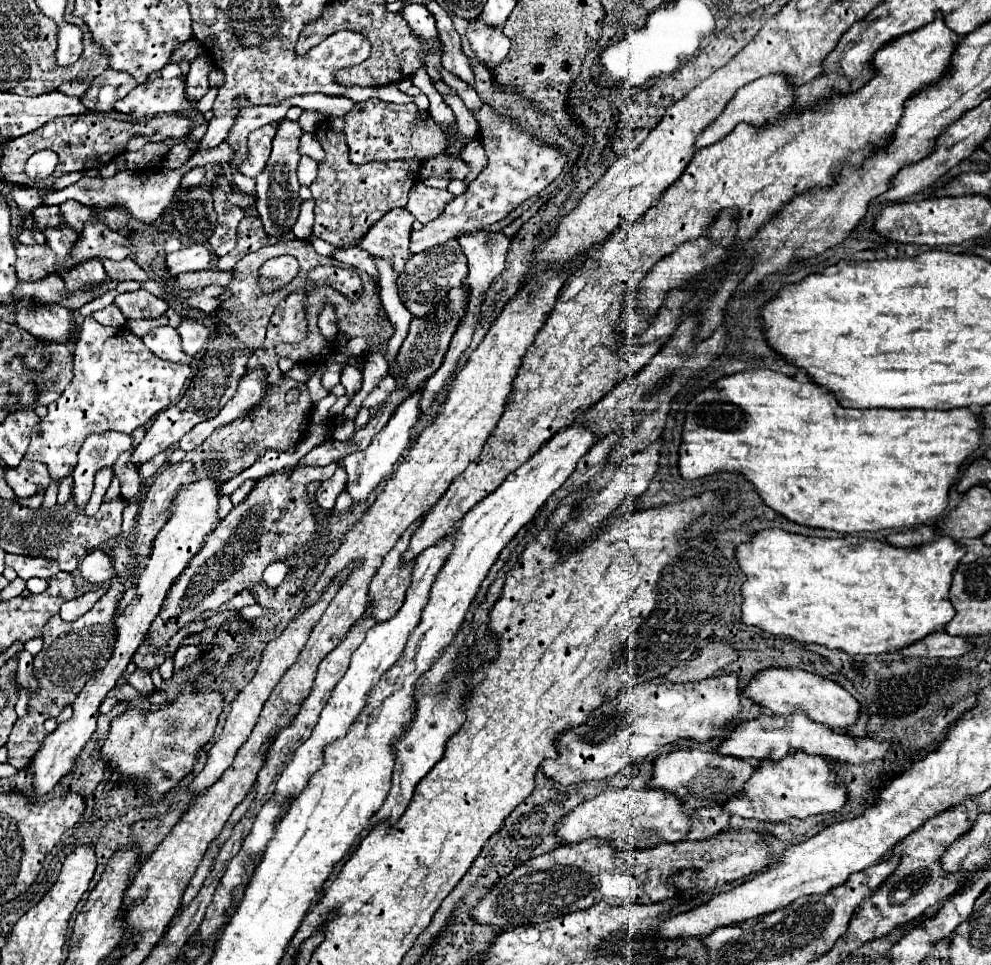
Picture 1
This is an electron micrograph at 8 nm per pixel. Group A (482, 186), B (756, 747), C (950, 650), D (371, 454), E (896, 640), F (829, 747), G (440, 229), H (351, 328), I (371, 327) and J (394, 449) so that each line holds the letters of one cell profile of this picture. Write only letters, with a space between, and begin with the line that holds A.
A G
B F
C
D J
E
H I

